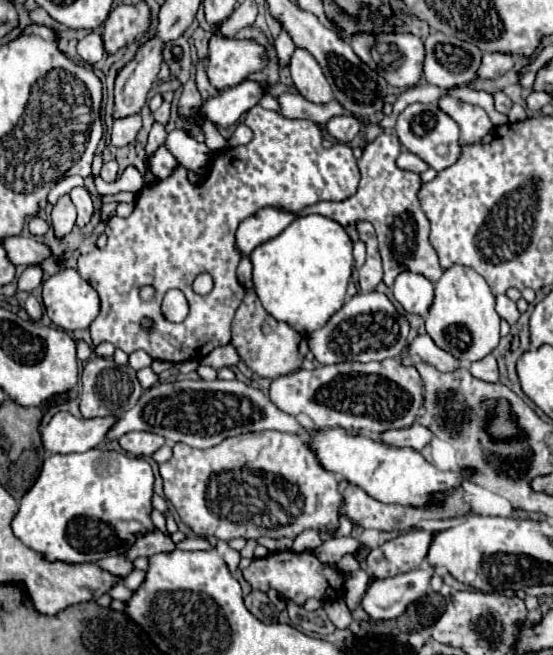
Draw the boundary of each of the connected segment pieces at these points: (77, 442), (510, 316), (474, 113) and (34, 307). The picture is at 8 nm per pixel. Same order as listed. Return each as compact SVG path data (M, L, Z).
M57 412L47 426L41 428L43 448L51 454L87 452L97 448L107 430L115 424L115 418L77 418L69 412Z
M497 294L495 300L497 300L497 304L495 304L495 306L497 306L497 314L499 314L503 320L507 320L509 324L515 324L517 318L519 318L519 310L517 310L515 302L509 300L505 294Z
M443 96L437 104L447 116L451 116L459 124L461 142L477 142L479 138L483 138L483 134L487 134L487 130L493 128L487 112L479 106L471 106L453 96Z
M33 296L29 298L29 302L25 302L25 310L27 310L27 314L29 314L29 318L31 318L33 322L41 322L43 308L41 308L41 304L39 304Z

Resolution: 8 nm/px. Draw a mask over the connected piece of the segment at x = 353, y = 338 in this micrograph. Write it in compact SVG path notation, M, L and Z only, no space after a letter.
M381 292L357 294L347 298L341 310L337 310L329 322L309 334L309 350L315 360L321 364L339 364L339 362L371 362L395 358L407 346L409 322L403 314L397 312L393 302Z

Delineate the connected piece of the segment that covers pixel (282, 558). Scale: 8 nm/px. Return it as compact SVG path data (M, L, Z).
M271 552L265 558L253 558L251 564L243 570L243 578L251 584L251 588L269 592L277 590L285 600L303 606L307 598L319 598L319 600L335 600L343 594L343 574L337 572L333 566L323 566L315 554L307 552Z

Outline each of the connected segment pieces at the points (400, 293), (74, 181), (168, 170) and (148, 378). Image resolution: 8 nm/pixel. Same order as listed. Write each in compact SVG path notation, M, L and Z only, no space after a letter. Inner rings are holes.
M403 270L395 278L393 294L407 312L423 316L423 314L427 314L427 310L433 302L433 284L417 272Z
M67 176L67 178L63 178L61 182L57 182L57 184L49 190L49 198L47 198L49 204L55 204L59 196L69 194L75 186L83 186L83 178L81 178L81 176Z
M163 146L151 158L151 172L153 172L153 176L157 176L161 180L169 178L173 174L173 170L177 170L179 166L181 166L179 160L167 148L163 148Z
M143 368L143 370L139 370L137 372L137 378L139 378L139 382L141 382L141 386L147 390L147 388L151 388L157 380L159 380L159 376L151 370L151 368Z

